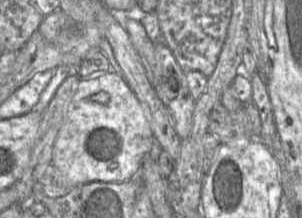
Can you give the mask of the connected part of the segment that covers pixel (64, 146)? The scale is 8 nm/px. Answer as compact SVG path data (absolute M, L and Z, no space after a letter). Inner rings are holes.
M112 70L96 71L80 77L78 89L67 107L54 143L52 164L71 186L90 182L125 182L140 174L143 160L154 140L144 111L126 81Z

